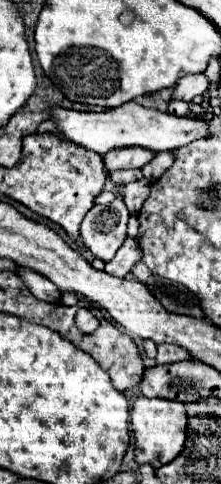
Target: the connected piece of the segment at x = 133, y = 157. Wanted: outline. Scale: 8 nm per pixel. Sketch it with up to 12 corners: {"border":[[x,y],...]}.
{"border":[[117,148],[103,156],[107,170],[143,168],[155,152]]}

